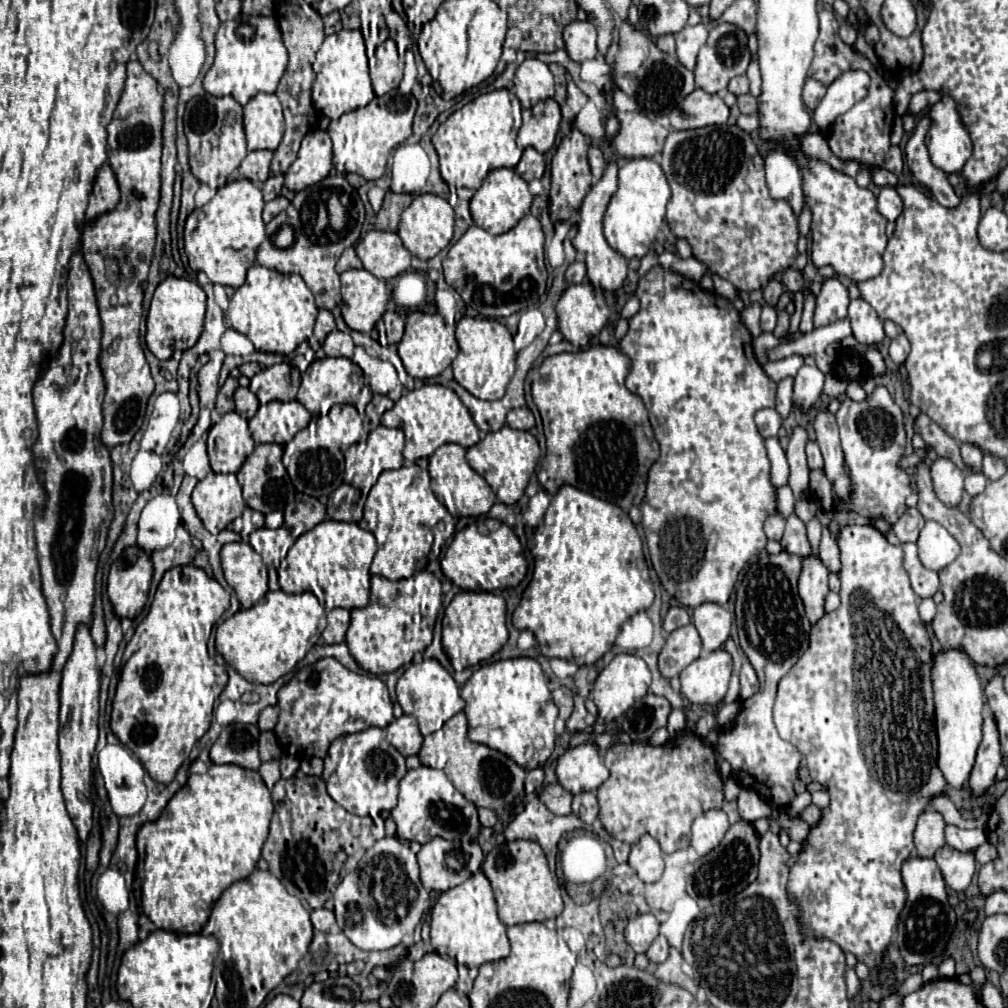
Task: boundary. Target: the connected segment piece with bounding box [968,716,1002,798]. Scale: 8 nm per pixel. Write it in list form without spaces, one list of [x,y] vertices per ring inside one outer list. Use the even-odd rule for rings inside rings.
[[[986,716],[984,720],[984,738],[978,748],[976,764],[970,772],[968,786],[972,790],[972,796],[984,796],[988,788],[994,784],[994,776],[998,766],[1002,764],[1002,754],[1000,754],[1000,742],[998,742],[998,730],[996,722],[992,716]]]

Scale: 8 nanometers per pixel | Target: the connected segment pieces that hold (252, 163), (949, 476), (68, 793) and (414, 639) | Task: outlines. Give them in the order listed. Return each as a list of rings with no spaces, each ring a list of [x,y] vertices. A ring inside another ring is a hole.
[[[272,150],[248,152],[248,156],[242,160],[238,172],[244,178],[252,180],[254,184],[262,184],[270,176],[270,162],[272,162]]]
[[[936,458],[930,464],[930,474],[936,496],[946,506],[956,506],[964,492],[964,474],[960,472],[960,468],[956,468],[948,458]]]
[[[80,626],[74,640],[74,650],[64,666],[60,684],[60,758],[62,758],[62,794],[66,810],[78,830],[82,842],[88,840],[94,826],[92,806],[92,754],[98,740],[98,696],[100,674],[96,666],[96,646],[90,638],[90,630]]]
[[[426,569],[418,570],[406,580],[388,580],[384,576],[371,576],[370,602],[364,608],[350,611],[350,628],[346,644],[352,658],[360,668],[372,674],[394,672],[410,664],[416,652],[424,652],[432,642],[436,614],[442,608],[440,580]]]

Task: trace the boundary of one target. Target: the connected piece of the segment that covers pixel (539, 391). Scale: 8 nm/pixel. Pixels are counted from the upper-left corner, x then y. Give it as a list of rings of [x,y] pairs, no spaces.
[[[596,344],[580,352],[562,352],[540,364],[540,378],[532,382],[532,398],[538,406],[546,434],[548,454],[544,458],[544,470],[538,472],[538,482],[546,492],[554,494],[562,484],[570,484],[592,496],[618,504],[626,512],[630,506],[638,506],[644,500],[646,476],[658,458],[658,444],[654,440],[644,402],[638,394],[632,394],[624,386],[630,366],[632,360],[624,352],[604,344]]]

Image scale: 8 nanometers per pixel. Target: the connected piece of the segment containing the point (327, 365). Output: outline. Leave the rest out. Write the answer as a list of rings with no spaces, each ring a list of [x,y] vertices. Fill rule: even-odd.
[[[324,358],[324,360],[314,360],[308,370],[302,374],[302,386],[298,390],[298,402],[306,406],[306,410],[312,414],[312,416],[325,416],[329,413],[334,404],[355,404],[358,416],[363,417],[362,429],[360,434],[362,435],[355,442],[360,440],[366,441],[370,433],[369,418],[366,414],[361,415],[359,413],[365,413],[366,406],[372,400],[373,393],[369,386],[364,385],[364,374],[360,372],[360,366],[354,364],[352,360],[348,358]]]

